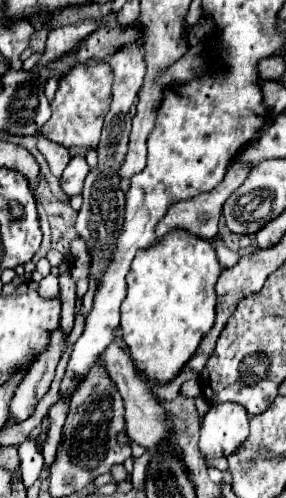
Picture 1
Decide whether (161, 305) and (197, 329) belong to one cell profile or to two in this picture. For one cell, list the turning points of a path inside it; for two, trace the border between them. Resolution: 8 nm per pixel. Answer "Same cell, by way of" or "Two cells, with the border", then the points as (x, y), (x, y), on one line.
Same cell, by way of (191, 320)

